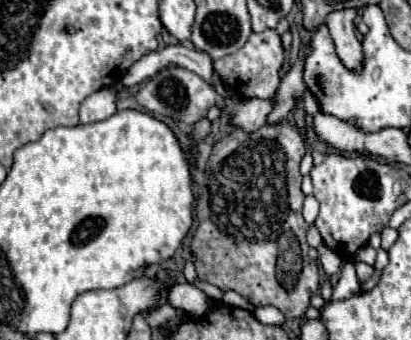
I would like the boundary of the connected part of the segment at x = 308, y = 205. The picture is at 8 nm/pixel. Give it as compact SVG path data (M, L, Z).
M313 195L305 197L305 205L303 205L303 217L305 217L305 221L307 221L309 225L313 225L313 221L315 221L315 217L317 217L317 213L319 213L319 203L317 203L317 199L315 199Z

